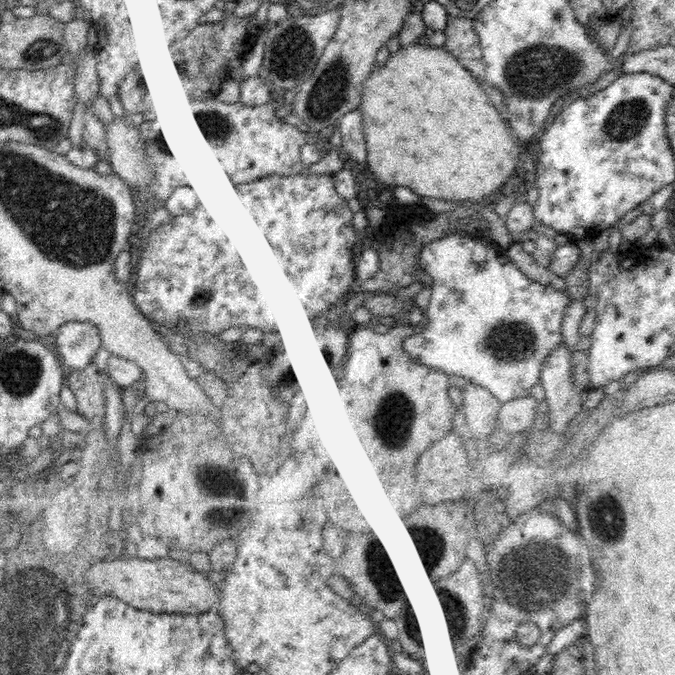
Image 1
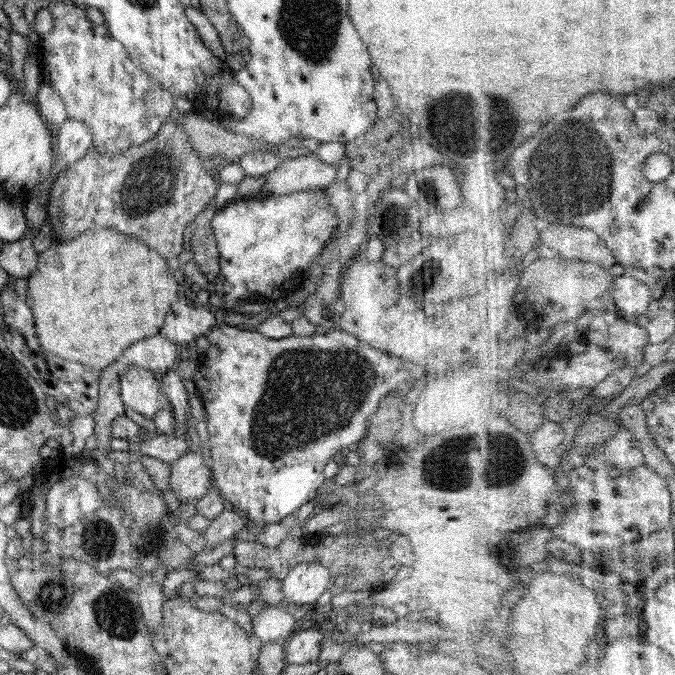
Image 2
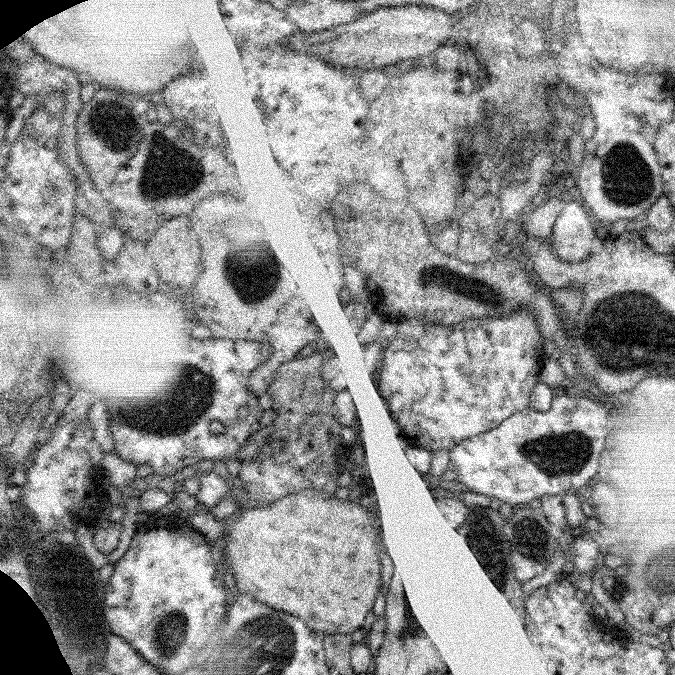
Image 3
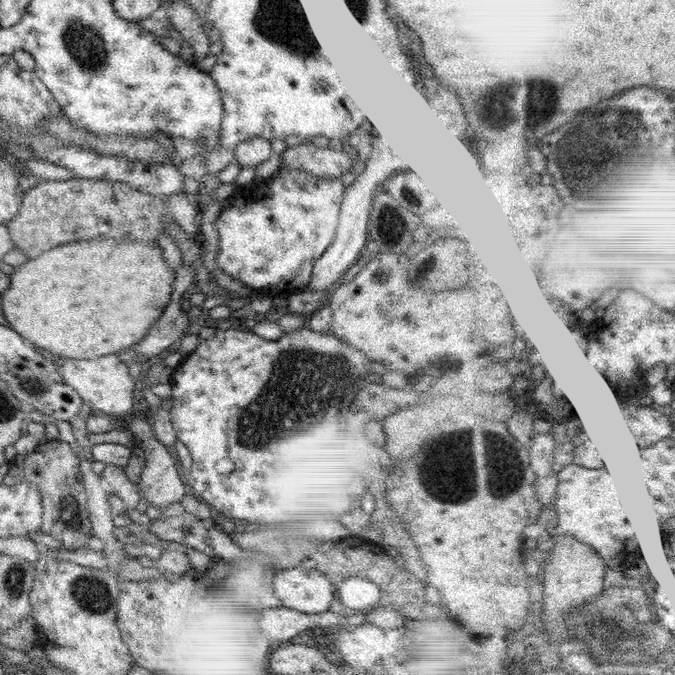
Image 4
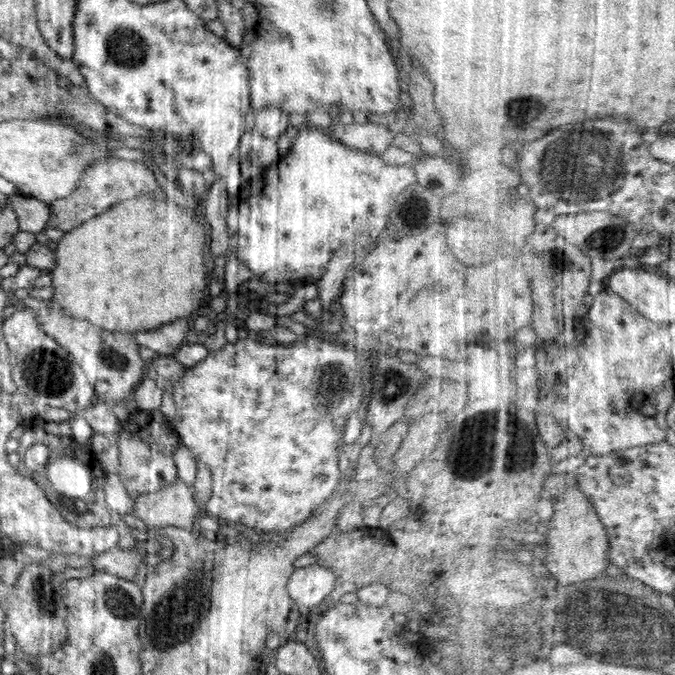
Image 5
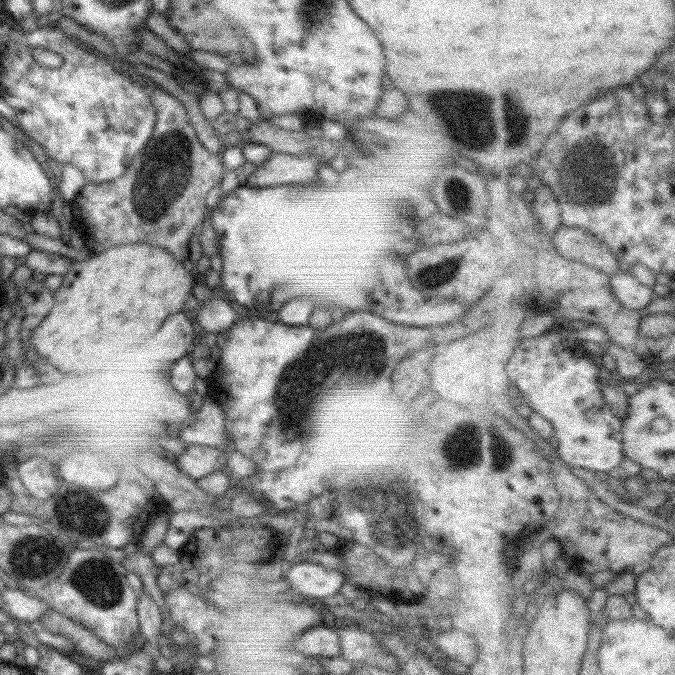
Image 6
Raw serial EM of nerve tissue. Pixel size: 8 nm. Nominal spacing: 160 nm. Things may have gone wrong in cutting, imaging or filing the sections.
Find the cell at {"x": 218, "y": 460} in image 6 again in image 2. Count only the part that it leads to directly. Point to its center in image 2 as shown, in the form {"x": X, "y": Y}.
{"x": 190, "y": 478}

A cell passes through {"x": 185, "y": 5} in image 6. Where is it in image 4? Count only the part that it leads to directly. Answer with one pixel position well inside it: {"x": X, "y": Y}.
{"x": 185, "y": 20}

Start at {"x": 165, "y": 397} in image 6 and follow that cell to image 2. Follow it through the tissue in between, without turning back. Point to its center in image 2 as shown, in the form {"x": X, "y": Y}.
{"x": 140, "y": 389}

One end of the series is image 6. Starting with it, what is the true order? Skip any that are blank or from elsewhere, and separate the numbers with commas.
6, 2, 4, 5, 1, 3

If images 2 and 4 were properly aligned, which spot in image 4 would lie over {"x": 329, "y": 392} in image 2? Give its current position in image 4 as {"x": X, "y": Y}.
{"x": 320, "y": 388}

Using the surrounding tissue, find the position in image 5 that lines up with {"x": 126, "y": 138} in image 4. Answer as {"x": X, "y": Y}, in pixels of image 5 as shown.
{"x": 159, "y": 116}

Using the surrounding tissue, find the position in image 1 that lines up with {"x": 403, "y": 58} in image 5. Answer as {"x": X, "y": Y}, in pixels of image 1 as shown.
{"x": 633, "y": 385}

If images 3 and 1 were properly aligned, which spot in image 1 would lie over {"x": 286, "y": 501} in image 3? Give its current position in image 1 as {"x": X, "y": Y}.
{"x": 450, "y": 205}

